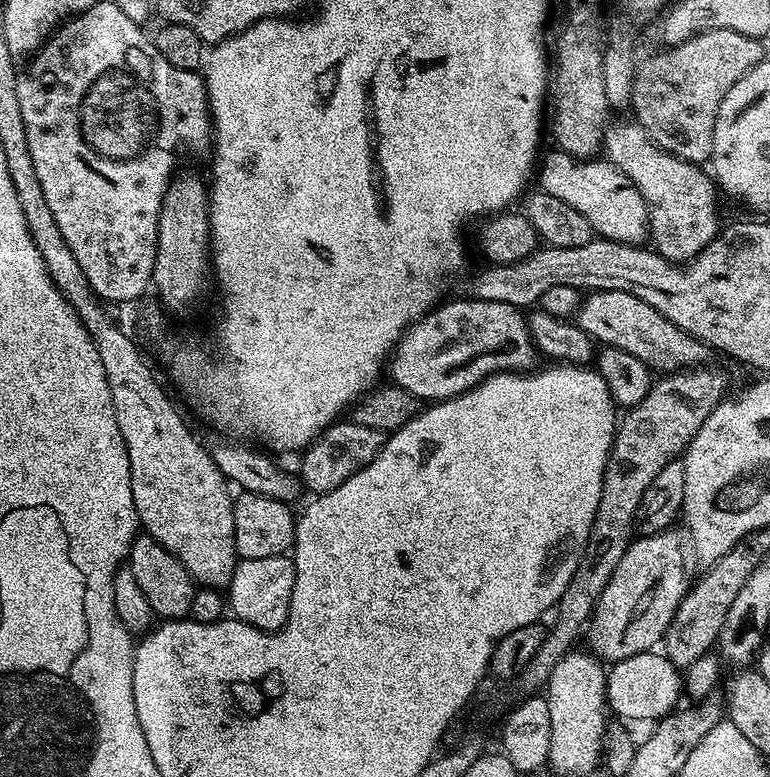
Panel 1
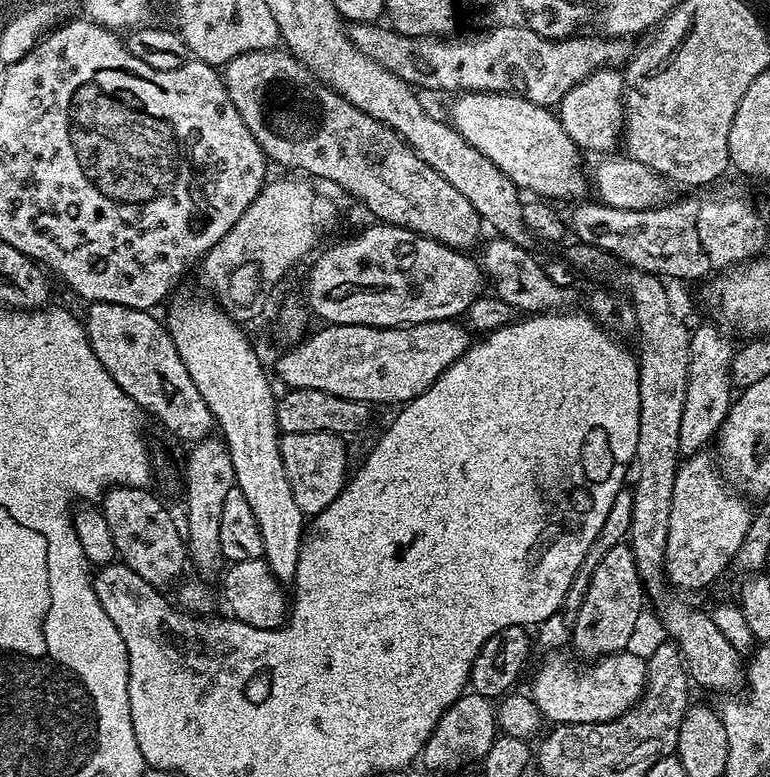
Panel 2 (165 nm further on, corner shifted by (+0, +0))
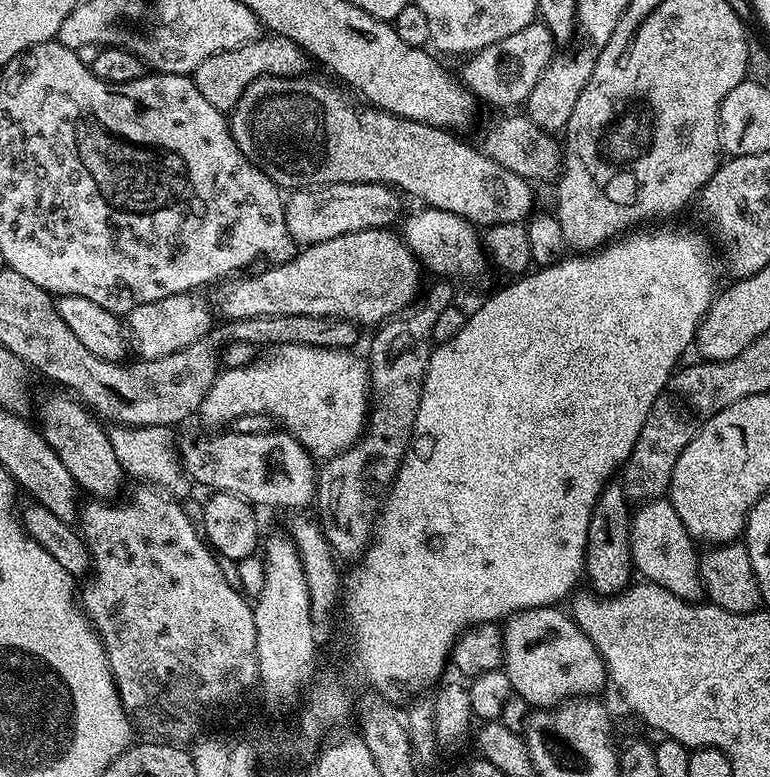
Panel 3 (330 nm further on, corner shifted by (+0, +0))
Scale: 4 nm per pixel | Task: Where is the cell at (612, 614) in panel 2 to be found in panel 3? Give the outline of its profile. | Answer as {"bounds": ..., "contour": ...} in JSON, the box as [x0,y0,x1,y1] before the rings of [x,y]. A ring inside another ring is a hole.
{"bounds":[584,483,633,596],"contour":[[[608,483],[602,490],[602,494],[598,494],[598,502],[594,502],[594,510],[590,514],[584,570],[587,579],[592,579],[591,591],[602,596],[614,596],[633,583],[632,517],[630,501],[624,492],[623,483]]]}

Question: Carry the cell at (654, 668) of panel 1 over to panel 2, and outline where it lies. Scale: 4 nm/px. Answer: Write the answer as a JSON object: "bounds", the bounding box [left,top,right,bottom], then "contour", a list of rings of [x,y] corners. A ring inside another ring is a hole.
{"bounds":[530,650,648,725],"contour":[[[559,650],[559,651],[549,651],[547,655],[544,656],[545,660],[541,662],[540,665],[536,668],[536,673],[532,676],[532,689],[530,689],[530,695],[532,701],[536,703],[538,706],[538,710],[540,711],[541,717],[545,721],[552,720],[551,723],[553,725],[557,724],[601,724],[602,722],[606,722],[607,720],[613,720],[614,718],[618,718],[622,714],[626,714],[626,710],[630,710],[636,703],[640,700],[640,695],[644,693],[644,679],[646,678],[646,670],[648,669],[645,657],[635,656],[632,653],[632,650],[625,650],[623,652],[615,652],[614,654],[610,654],[609,656],[601,656],[599,658],[593,659],[591,661],[592,664],[589,668],[583,668],[581,661],[577,659],[575,655],[569,654],[567,651]]]}

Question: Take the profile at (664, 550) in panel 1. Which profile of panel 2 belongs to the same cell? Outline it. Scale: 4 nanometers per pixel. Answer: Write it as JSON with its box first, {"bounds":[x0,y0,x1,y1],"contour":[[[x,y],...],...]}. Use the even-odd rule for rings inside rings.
{"bounds":[664,450,754,590],"contour":[[[701,450],[681,459],[674,478],[664,575],[669,585],[680,590],[704,588],[733,565],[754,515],[753,509],[748,509],[749,501],[739,491],[729,487],[717,461],[706,453]]]}

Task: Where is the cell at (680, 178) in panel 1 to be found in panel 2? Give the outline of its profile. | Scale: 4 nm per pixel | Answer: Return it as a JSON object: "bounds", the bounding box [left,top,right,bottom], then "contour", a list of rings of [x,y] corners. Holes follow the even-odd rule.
{"bounds":[558,68,625,154],"contour":[[[603,68],[578,82],[561,98],[558,115],[562,130],[570,134],[577,148],[588,154],[612,154],[621,147],[624,130],[624,89],[625,73],[619,68]]]}

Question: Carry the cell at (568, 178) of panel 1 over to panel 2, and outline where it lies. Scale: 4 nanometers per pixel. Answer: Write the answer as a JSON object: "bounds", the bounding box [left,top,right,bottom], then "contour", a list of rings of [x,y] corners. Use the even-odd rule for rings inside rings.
{"bounds":[450,92,586,201],"contour":[[[460,92],[452,104],[450,123],[475,150],[484,154],[515,182],[517,188],[551,201],[585,195],[586,172],[580,168],[581,149],[562,130],[559,115],[521,96],[505,92]]]}

